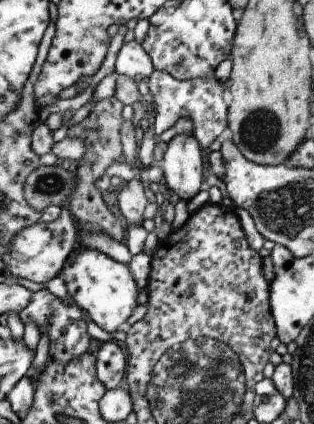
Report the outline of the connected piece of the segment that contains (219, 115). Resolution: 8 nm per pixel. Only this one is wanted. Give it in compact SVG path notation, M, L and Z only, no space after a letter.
M153 70L148 77L148 87L153 99L155 110L154 130L159 137L168 130L179 118L191 118L194 125L193 134L205 153L211 153L211 143L219 139L223 130L228 127L228 107L223 98L227 86L220 84L214 75L206 78L190 80L175 79L169 73Z

